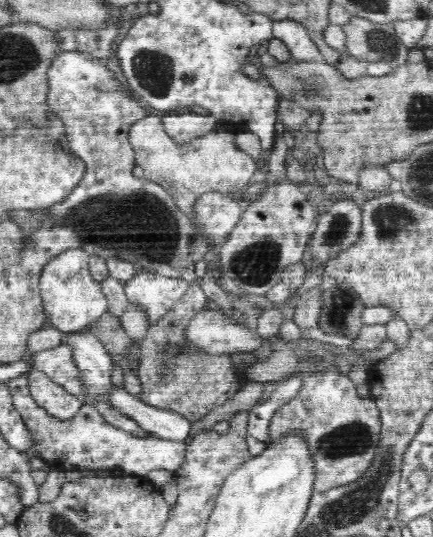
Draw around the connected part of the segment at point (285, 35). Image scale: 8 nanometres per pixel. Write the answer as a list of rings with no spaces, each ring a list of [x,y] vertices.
[[[284,19],[272,22],[272,36],[282,40],[291,57],[302,62],[323,62],[322,53],[312,42],[307,28],[292,19]]]

